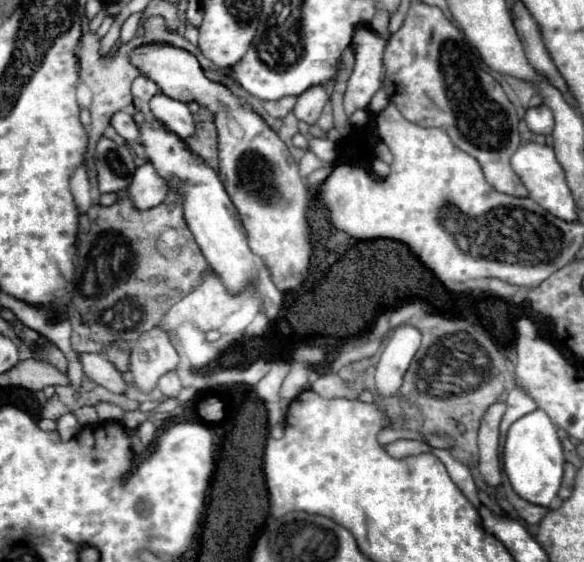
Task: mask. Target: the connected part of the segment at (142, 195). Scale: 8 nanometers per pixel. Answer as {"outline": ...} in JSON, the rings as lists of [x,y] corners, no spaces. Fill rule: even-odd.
{"outline":[[[147,162],[135,170],[127,192],[137,210],[149,210],[163,202],[169,192],[169,186],[163,178],[157,176],[153,166]]]}

